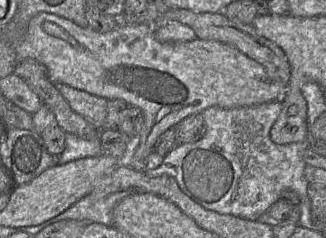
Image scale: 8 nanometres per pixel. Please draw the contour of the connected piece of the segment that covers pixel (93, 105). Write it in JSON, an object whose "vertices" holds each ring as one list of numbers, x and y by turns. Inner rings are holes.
{"vertices":[[55,84,70,107,97,129,104,128,108,100,66,84]]}

